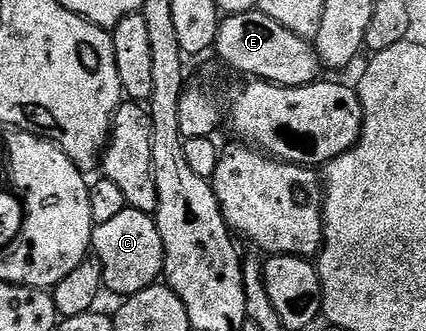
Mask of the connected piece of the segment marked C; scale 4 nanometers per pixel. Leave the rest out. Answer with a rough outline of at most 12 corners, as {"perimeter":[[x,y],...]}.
{"perimeter":[[127,207],[93,230],[105,289],[133,297],[158,284],[156,220]]}

